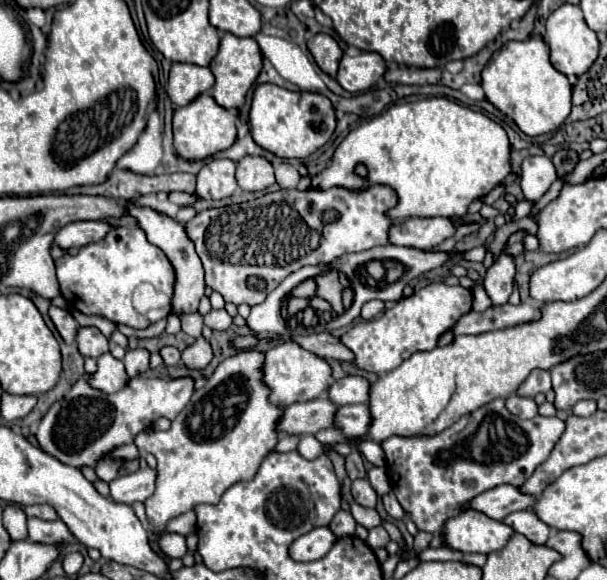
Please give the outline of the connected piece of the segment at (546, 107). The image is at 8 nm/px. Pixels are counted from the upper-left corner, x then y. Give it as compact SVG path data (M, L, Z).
M530 36L523 42L507 42L497 54L493 54L493 58L483 68L481 86L485 90L487 100L497 110L501 110L505 116L515 120L515 124L527 136L539 136L539 134L557 130L571 112L571 84L569 84L567 76L563 76L561 72L555 72L555 68L551 68L547 44L537 36Z

